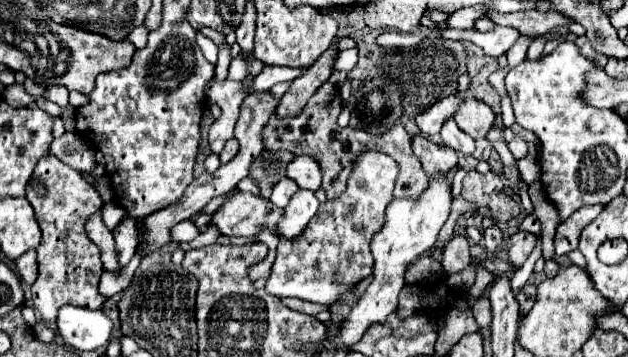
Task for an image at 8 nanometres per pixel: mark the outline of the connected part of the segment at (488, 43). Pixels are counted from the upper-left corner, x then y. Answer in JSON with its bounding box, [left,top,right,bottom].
[427,26,521,58]

